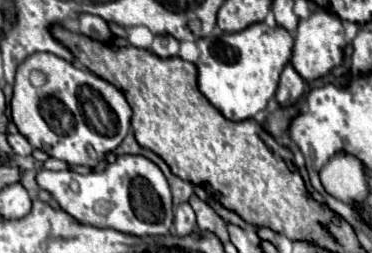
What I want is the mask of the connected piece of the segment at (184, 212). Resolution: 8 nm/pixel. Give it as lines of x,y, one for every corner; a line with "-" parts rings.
179,203
175,207
175,231
177,235
187,235
187,231
195,231
197,221
189,203

